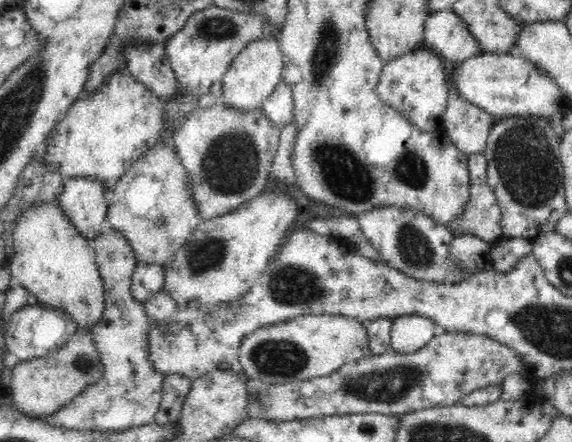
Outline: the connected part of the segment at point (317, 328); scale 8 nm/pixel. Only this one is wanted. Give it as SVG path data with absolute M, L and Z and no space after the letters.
M299 315L244 335L240 346L240 369L256 384L292 383L334 373L346 363L369 356L364 322L344 315Z

